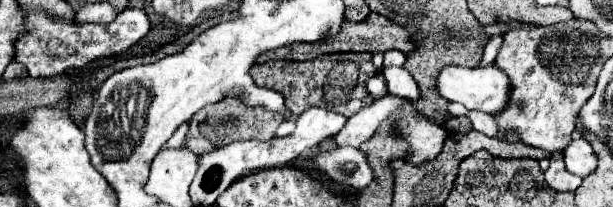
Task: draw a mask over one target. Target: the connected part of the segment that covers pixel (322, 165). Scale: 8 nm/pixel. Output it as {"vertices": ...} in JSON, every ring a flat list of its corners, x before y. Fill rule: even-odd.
{"vertices":[[318,147,312,157,312,165,330,181,340,183,352,191,360,191,372,181,372,169,368,165,368,159,356,147]]}

